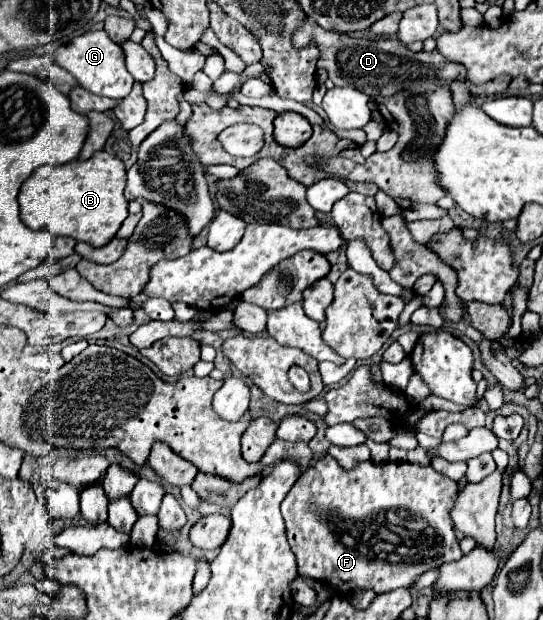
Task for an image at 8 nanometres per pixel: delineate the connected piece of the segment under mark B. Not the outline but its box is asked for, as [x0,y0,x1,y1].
[20,151,128,247]

